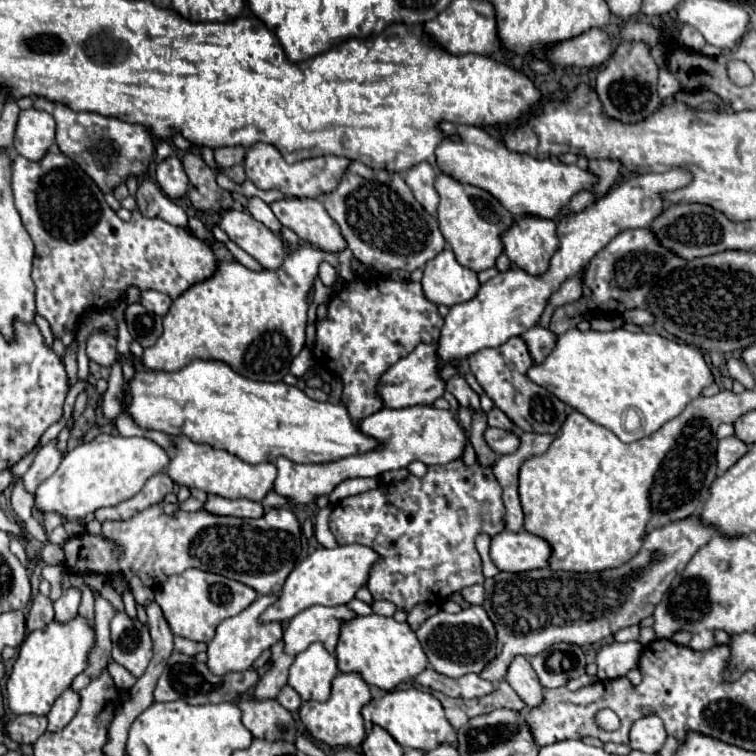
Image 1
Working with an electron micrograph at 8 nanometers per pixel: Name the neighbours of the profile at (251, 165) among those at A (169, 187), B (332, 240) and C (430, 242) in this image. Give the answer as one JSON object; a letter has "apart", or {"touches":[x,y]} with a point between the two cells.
{"A":"apart","B":{"touches":[302,198]},"C":{"touches":[338,182]}}

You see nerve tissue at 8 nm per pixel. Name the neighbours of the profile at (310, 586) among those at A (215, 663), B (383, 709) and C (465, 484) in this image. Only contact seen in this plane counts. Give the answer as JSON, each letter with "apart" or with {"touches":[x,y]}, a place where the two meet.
{"A":{"touches":[271,620]},"B":"apart","C":{"touches":[370,548]}}

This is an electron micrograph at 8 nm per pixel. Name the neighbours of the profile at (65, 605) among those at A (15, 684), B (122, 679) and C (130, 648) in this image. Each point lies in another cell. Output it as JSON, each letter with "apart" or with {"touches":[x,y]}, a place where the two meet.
{"A":{"touches":[65,621]},"B":"apart","C":"apart"}

